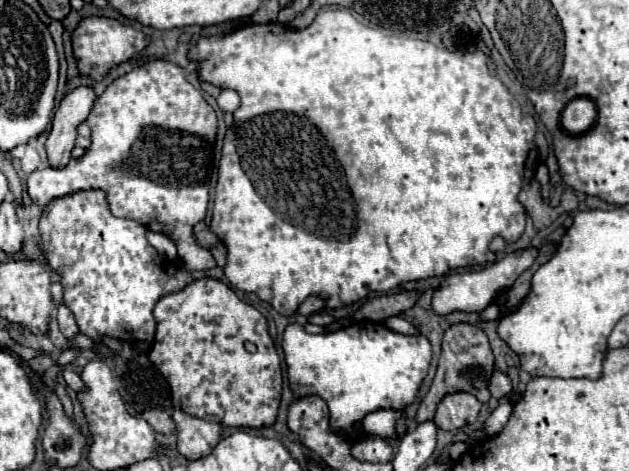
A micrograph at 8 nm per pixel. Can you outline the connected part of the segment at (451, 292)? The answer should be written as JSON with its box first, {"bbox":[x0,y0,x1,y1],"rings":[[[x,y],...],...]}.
{"bbox":[431,249,537,315],"rings":[[[523,249],[523,251],[515,251],[515,253],[503,255],[499,261],[487,265],[485,269],[447,275],[443,279],[443,283],[433,293],[433,303],[431,303],[433,311],[439,313],[439,315],[447,315],[447,313],[453,313],[453,311],[467,311],[467,313],[473,313],[473,311],[479,313],[479,311],[483,311],[485,307],[497,303],[497,299],[501,297],[501,293],[507,291],[517,281],[517,277],[525,269],[529,269],[533,265],[535,255],[537,255],[535,249]]]}

